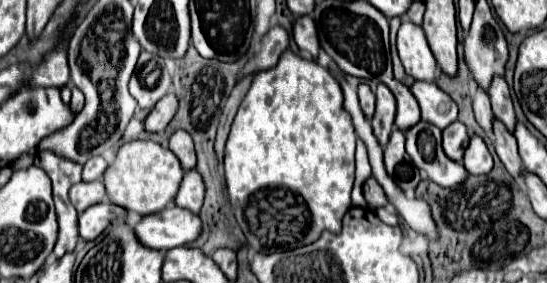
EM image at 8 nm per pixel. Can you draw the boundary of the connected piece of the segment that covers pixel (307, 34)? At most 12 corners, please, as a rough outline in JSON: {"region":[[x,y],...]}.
{"region":[[311,16],[293,24],[293,38],[313,58],[321,52],[317,26]]}

